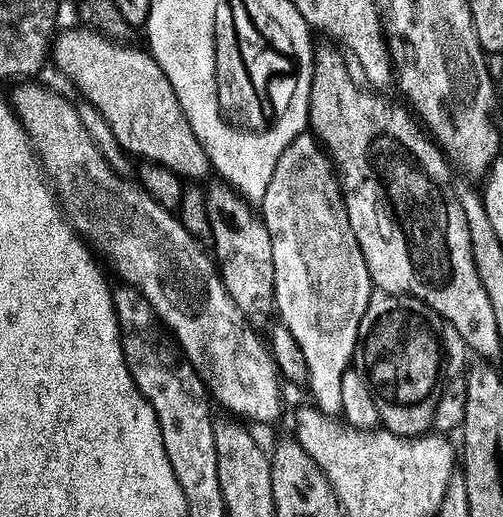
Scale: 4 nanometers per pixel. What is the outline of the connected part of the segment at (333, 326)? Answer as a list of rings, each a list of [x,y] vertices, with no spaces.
[[[305,131],[282,152],[266,187],[265,197],[258,204],[273,248],[274,309],[276,305],[280,312],[279,320],[294,335],[295,343],[301,348],[307,373],[306,387],[312,392],[311,404],[327,415],[342,414],[342,375],[357,356],[358,327],[374,291],[364,251],[358,239],[354,239],[354,231],[350,231],[344,198],[331,157],[325,153],[319,140]]]

